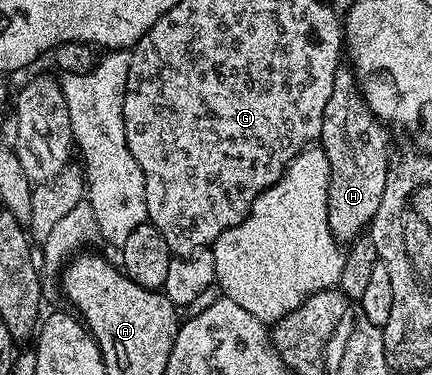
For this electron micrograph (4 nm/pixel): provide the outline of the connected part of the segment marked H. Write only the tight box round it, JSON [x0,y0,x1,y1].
[318,65,389,245]

